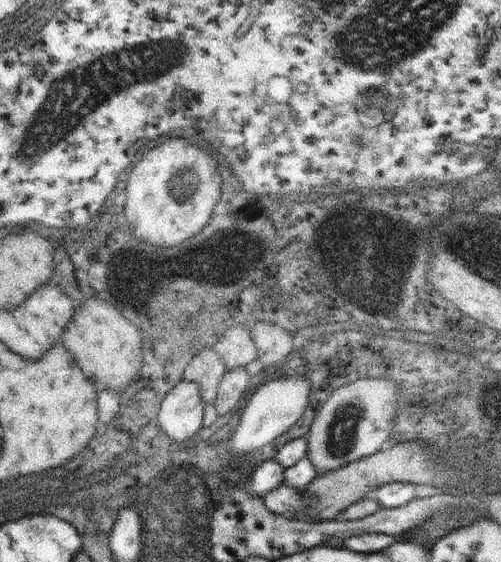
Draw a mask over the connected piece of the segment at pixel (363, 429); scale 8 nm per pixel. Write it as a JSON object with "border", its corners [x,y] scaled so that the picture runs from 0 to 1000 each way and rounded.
{"border":[[[721,674],[681,685],[657,703],[637,728],[613,770],[613,817],[629,831],[633,845],[665,842],[689,827],[721,820],[772,795],[772,774],[780,770],[780,749],[788,738],[792,689],[772,674]]]}

